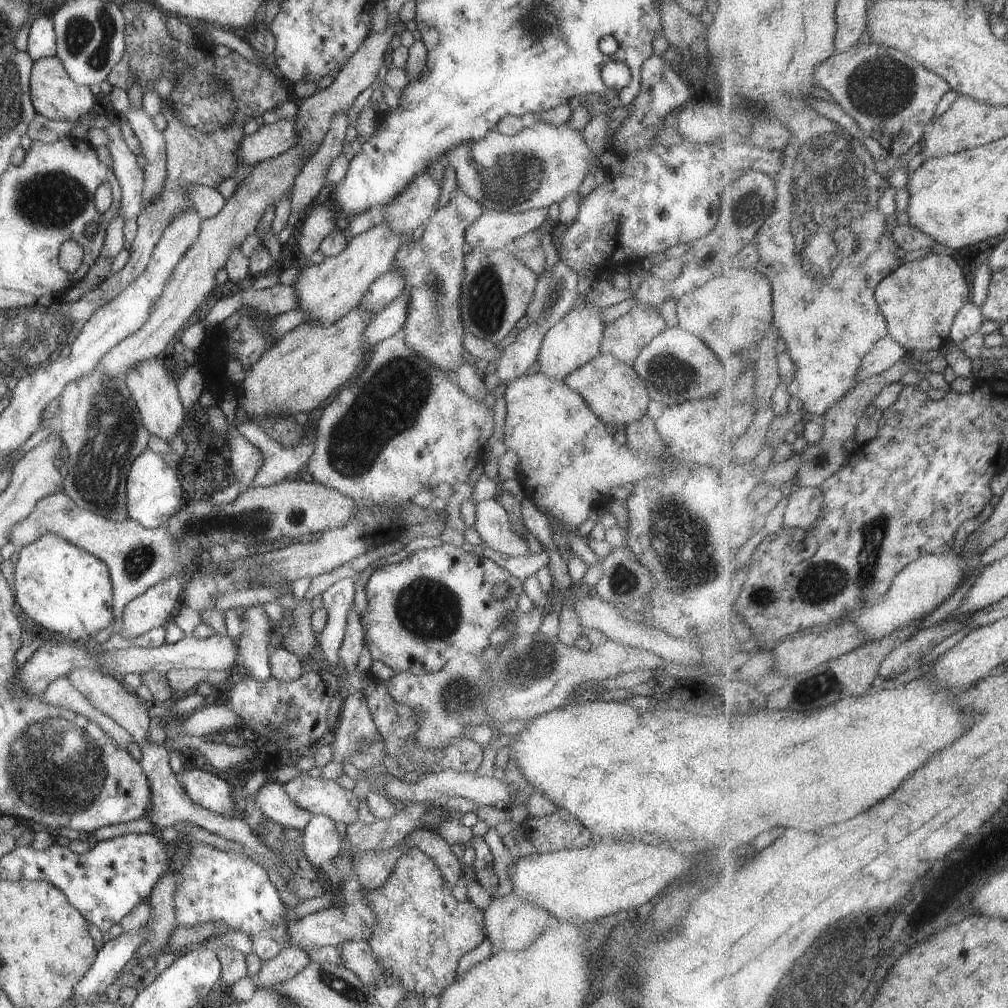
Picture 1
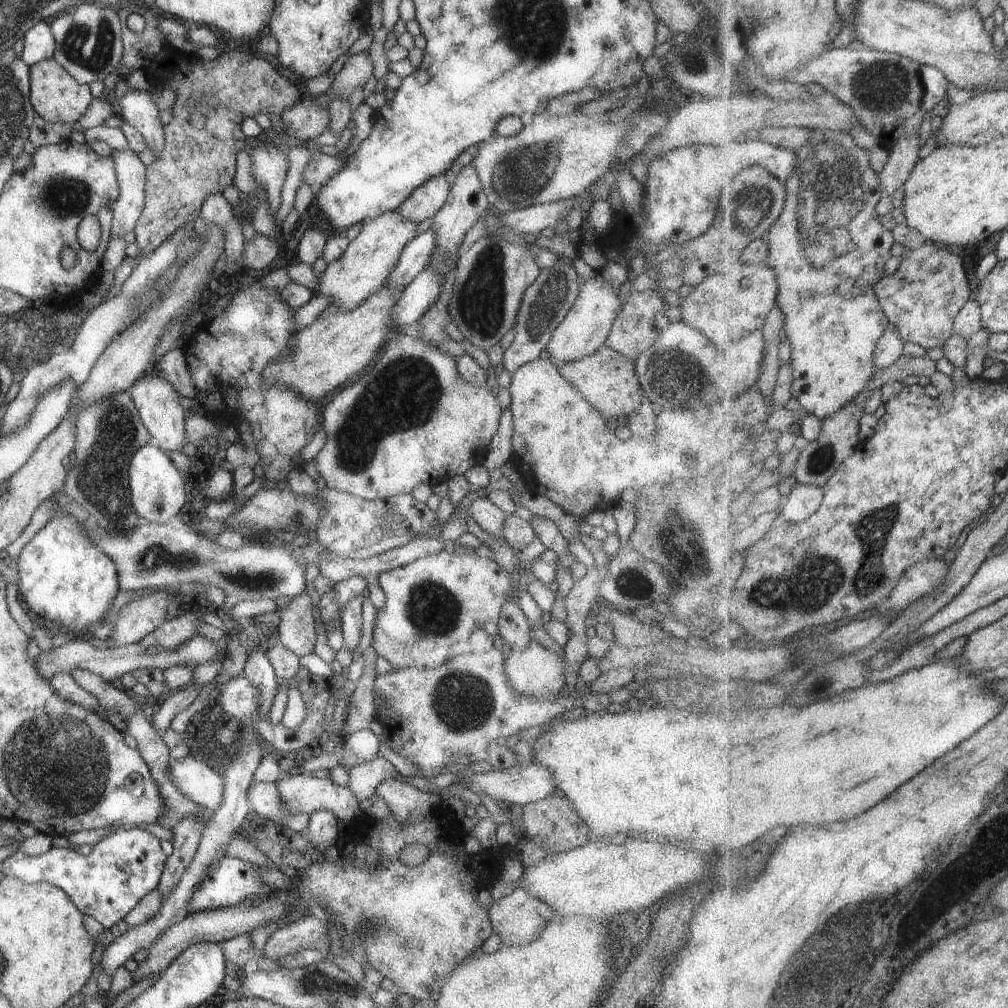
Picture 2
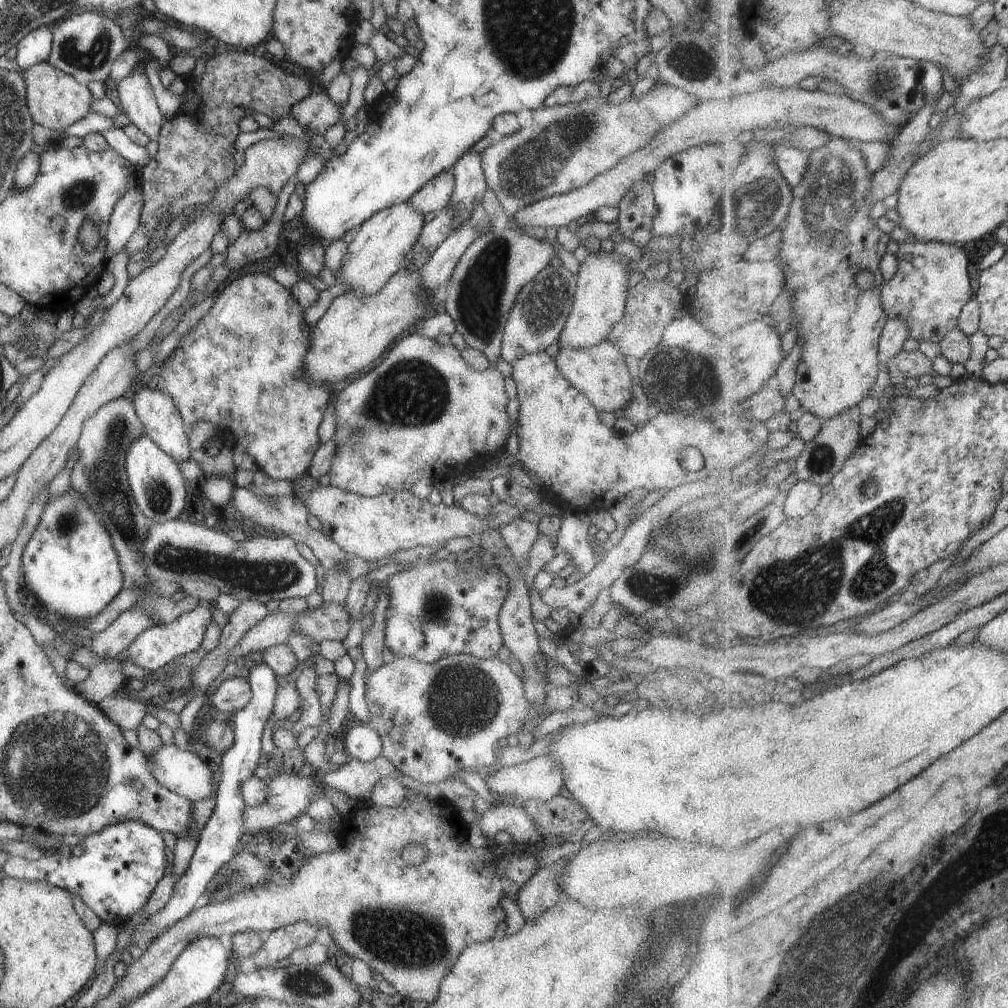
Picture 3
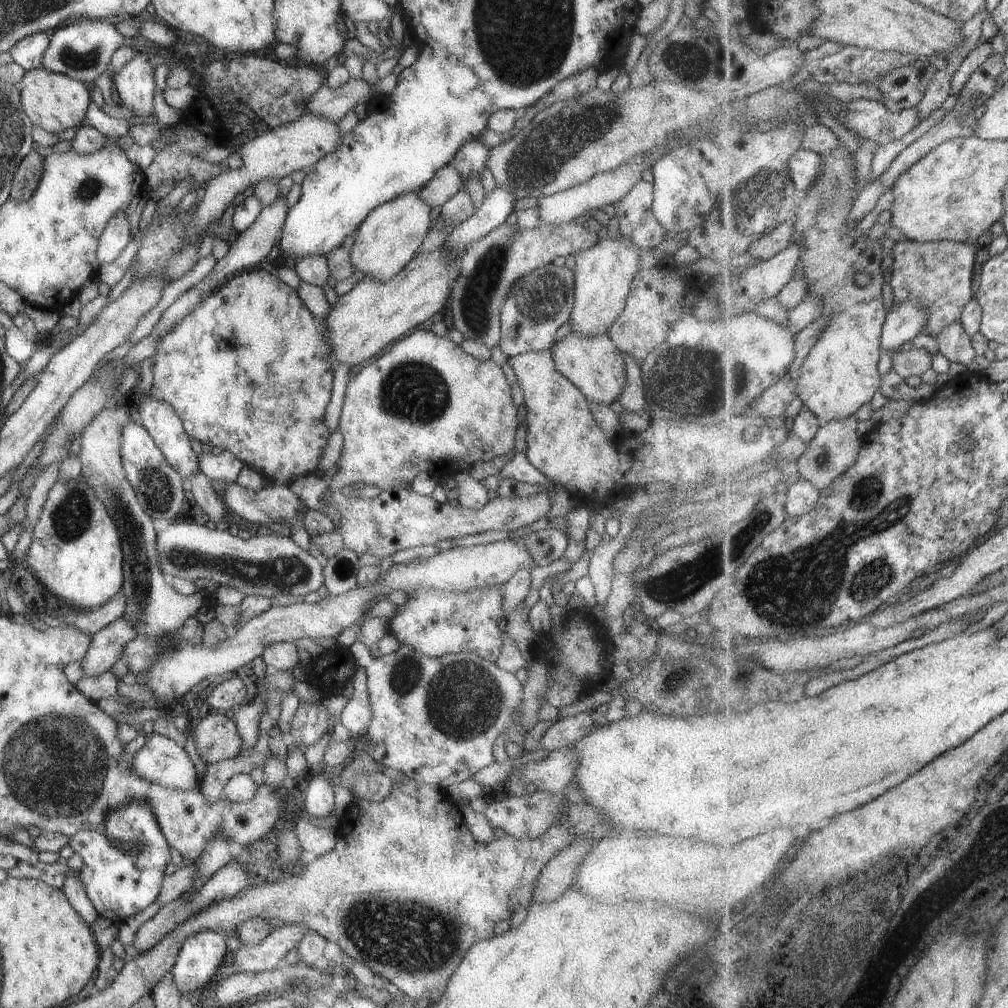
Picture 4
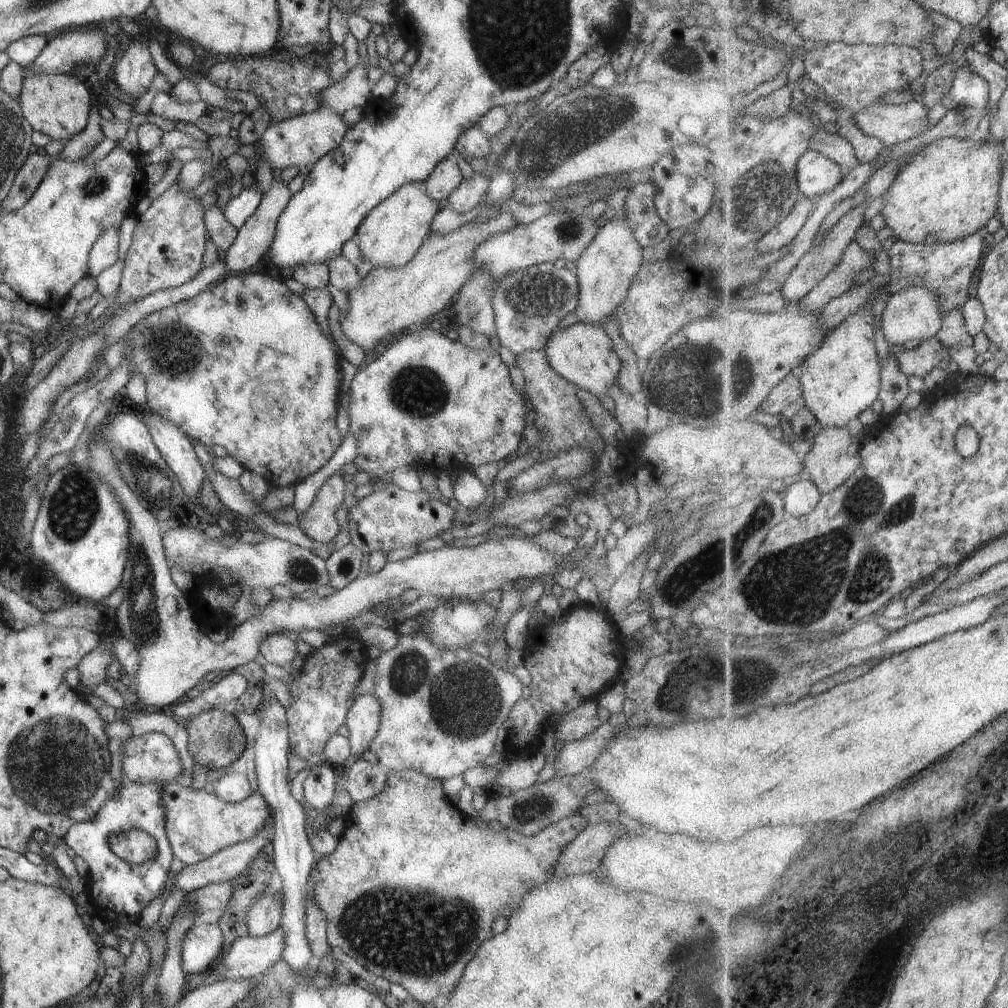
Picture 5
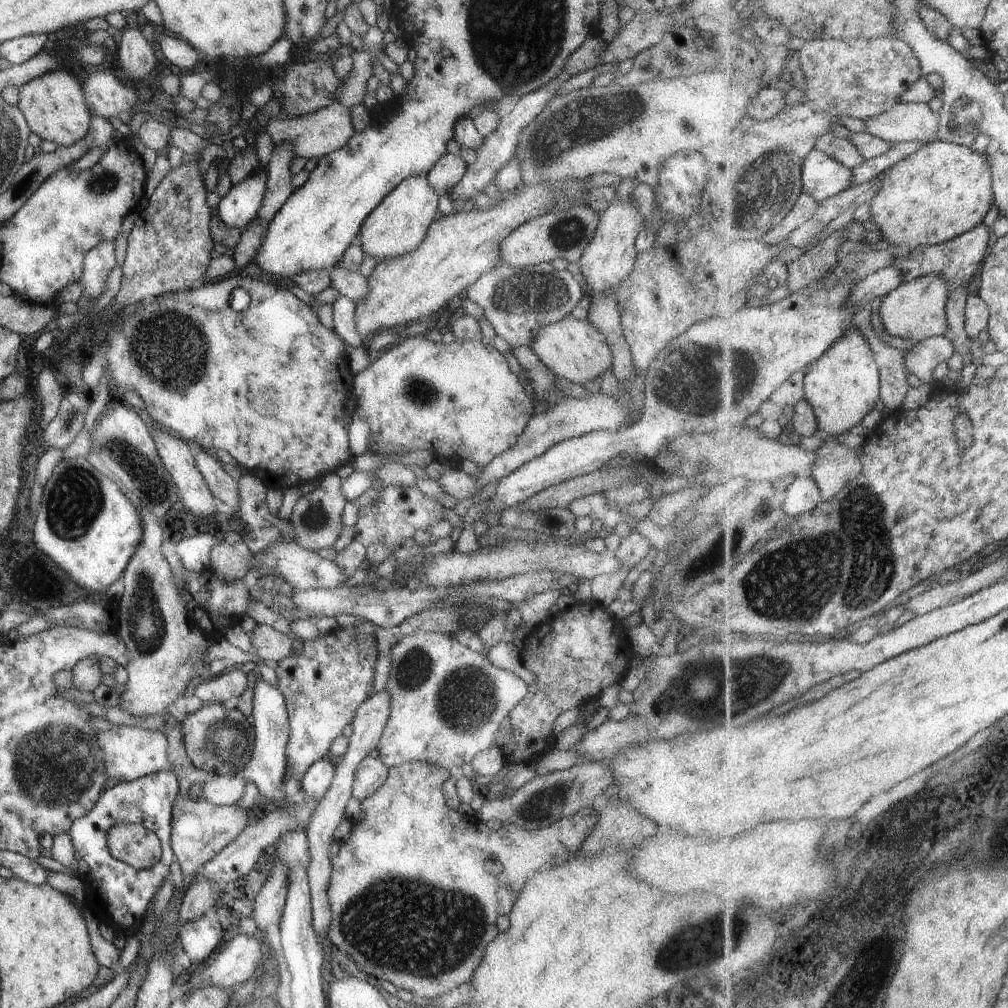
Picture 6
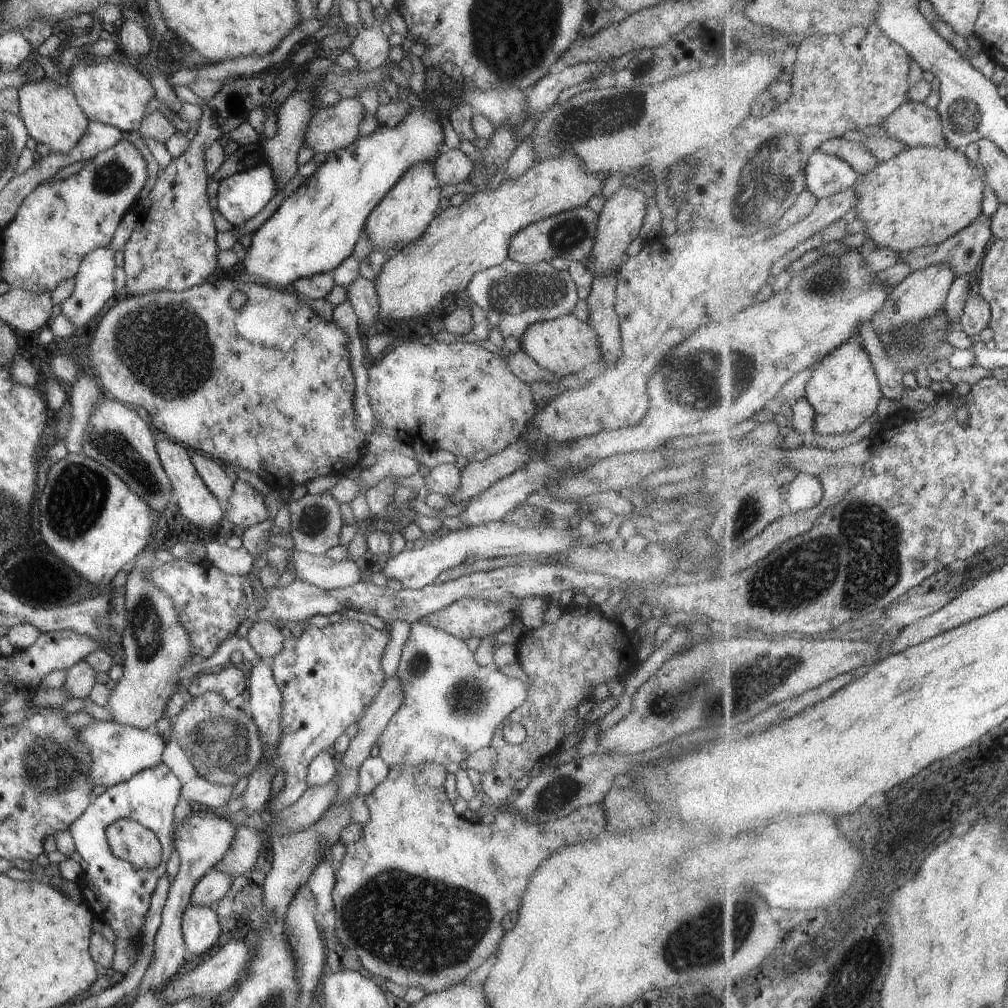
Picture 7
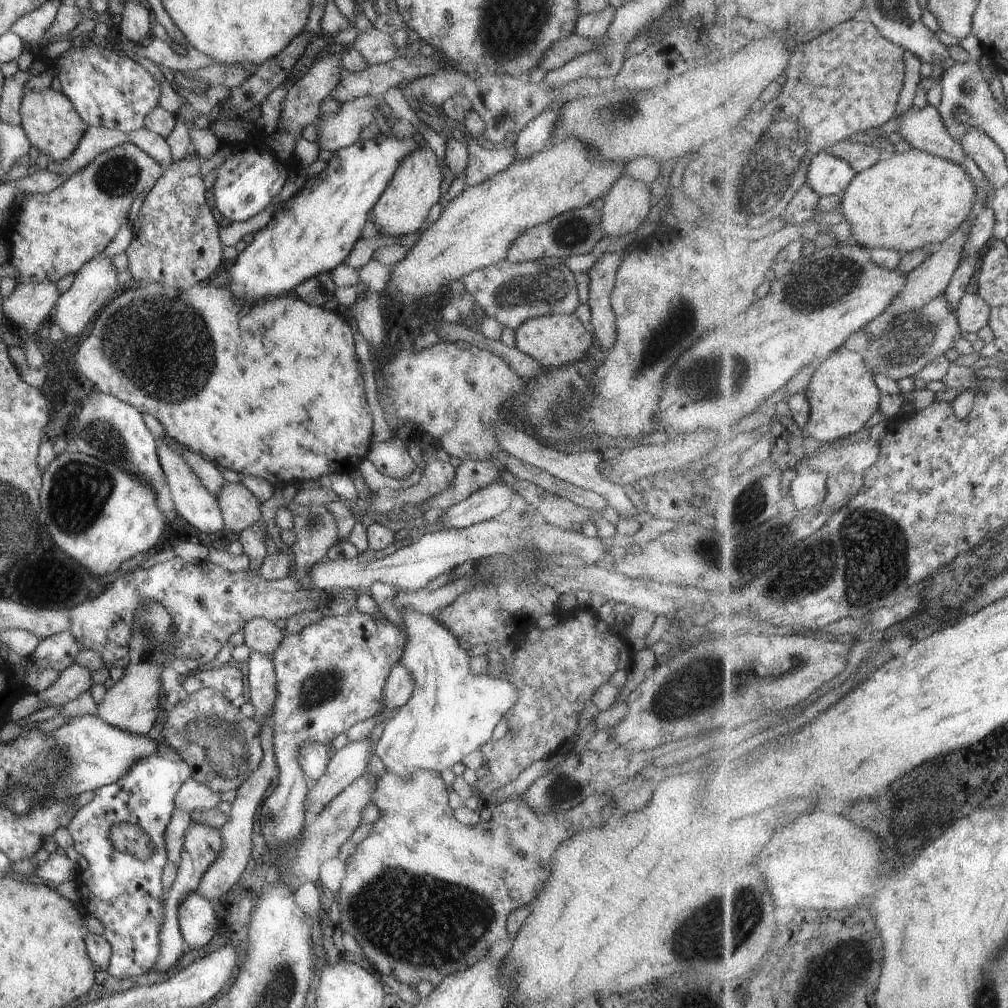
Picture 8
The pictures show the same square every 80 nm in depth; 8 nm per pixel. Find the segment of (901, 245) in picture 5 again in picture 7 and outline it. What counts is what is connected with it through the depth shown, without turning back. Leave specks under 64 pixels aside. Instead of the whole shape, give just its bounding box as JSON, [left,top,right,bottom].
[899,214,993,279]

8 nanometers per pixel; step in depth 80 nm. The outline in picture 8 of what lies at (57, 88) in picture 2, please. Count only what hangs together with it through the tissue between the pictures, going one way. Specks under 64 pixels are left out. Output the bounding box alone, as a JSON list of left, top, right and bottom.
[18,87,87,161]

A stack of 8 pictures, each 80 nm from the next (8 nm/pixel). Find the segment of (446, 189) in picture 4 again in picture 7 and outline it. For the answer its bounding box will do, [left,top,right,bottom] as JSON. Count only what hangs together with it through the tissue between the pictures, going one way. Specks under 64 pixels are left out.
[432,149,474,186]

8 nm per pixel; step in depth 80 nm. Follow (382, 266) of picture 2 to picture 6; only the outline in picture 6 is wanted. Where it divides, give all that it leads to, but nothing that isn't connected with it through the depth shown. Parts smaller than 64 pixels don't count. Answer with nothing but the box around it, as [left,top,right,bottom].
[357,175,438,262]

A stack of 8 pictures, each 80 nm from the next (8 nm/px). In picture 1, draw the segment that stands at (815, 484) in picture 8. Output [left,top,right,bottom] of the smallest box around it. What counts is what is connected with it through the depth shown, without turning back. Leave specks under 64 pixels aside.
[783,485,824,530]

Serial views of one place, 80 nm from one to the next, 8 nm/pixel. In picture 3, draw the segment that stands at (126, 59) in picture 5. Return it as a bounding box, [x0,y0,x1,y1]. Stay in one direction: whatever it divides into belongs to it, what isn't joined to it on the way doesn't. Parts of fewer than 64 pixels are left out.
[114,63,164,140]

